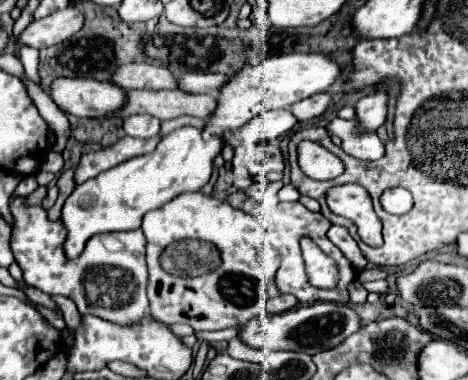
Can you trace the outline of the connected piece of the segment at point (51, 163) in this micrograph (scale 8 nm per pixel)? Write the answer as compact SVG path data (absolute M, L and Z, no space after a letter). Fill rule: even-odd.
M49 151L41 165L41 169L43 171L57 174L63 168L63 164L64 161L63 161L62 153ZM59 165L60 165L60 169L58 170Z

